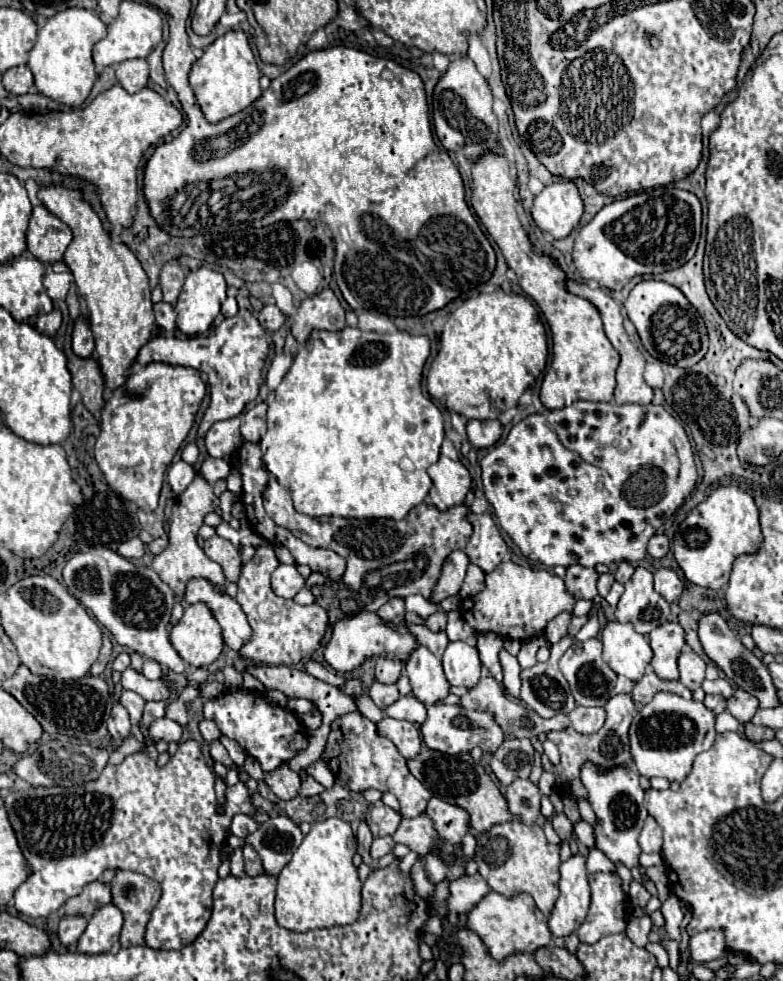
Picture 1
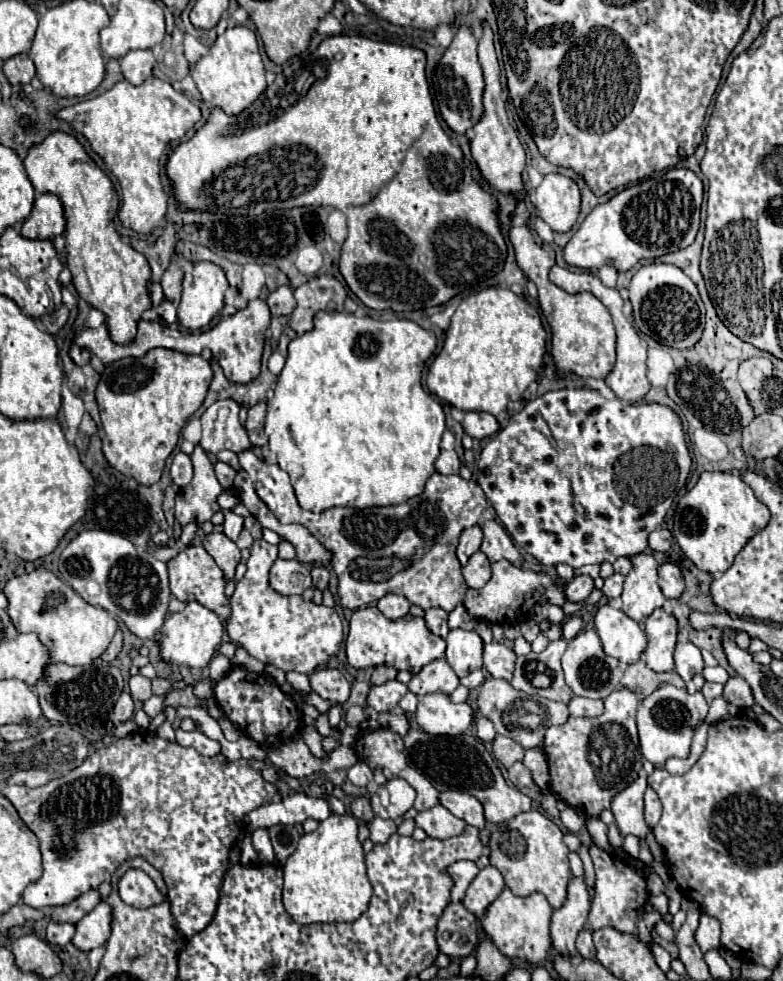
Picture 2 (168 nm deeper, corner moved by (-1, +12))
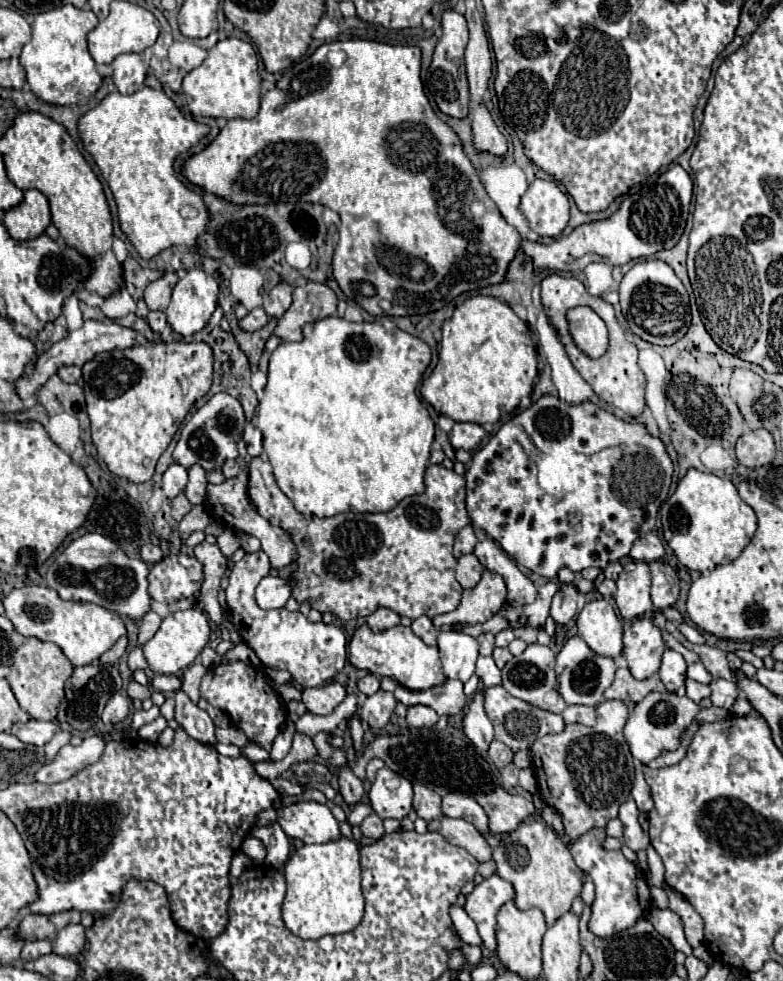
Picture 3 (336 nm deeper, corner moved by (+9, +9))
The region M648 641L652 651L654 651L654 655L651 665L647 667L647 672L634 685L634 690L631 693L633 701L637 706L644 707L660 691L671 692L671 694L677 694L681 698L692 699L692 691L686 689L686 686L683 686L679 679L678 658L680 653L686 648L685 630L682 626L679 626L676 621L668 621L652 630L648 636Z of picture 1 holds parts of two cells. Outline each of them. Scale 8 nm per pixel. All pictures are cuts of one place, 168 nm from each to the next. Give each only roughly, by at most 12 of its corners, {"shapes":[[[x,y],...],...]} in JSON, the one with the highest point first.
{"shapes":[[[676,621],[652,630],[651,668],[662,680],[678,680],[678,658],[686,648]],[[651,666],[634,685],[631,698],[639,707],[658,692],[692,699],[678,680],[658,678]]]}

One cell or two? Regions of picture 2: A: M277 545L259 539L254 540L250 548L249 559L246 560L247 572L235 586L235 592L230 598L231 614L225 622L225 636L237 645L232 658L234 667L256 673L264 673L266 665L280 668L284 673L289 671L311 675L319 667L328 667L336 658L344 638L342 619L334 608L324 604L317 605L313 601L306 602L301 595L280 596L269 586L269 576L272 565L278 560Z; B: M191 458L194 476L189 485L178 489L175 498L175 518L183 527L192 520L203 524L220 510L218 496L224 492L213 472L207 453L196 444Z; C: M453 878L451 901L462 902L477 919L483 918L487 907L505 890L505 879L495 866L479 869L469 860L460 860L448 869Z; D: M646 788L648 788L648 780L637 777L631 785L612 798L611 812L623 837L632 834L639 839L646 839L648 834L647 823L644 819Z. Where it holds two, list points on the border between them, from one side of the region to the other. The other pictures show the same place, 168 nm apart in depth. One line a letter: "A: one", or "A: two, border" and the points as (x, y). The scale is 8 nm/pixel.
A: two, border (237, 645), (241, 645), (254, 657), (266, 664)
B: one
C: two, border (480, 870), (466, 887), (462, 901)
D: one

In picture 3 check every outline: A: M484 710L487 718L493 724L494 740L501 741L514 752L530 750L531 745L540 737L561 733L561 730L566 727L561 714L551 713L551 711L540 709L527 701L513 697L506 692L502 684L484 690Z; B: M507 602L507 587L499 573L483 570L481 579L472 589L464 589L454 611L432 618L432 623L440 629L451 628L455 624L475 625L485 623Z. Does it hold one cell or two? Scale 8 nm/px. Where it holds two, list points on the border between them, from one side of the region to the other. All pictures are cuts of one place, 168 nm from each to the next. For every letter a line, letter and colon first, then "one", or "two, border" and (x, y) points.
A: one
B: one

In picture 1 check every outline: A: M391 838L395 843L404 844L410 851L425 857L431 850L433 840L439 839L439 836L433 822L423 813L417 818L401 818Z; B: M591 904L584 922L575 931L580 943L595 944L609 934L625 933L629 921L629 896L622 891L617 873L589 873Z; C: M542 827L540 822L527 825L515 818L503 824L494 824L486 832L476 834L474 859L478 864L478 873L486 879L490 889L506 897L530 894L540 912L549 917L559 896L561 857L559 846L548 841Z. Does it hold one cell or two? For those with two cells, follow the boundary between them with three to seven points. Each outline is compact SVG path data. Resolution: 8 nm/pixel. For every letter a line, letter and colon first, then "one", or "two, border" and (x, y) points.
A: one
B: one
C: one

